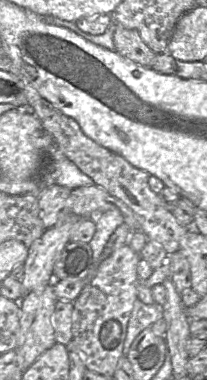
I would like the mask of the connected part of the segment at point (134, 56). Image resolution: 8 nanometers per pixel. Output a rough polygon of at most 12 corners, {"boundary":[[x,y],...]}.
{"boundary":[[115,24],[120,55],[151,68],[157,54],[138,31]]}

